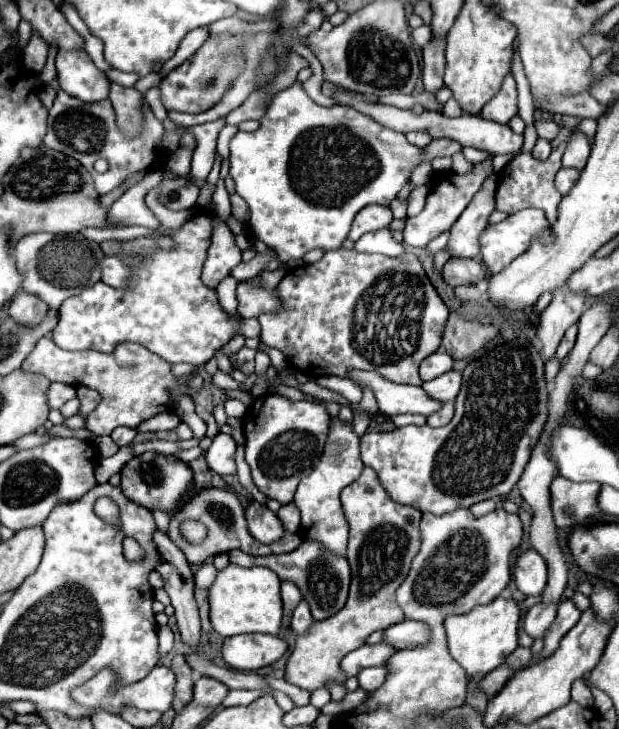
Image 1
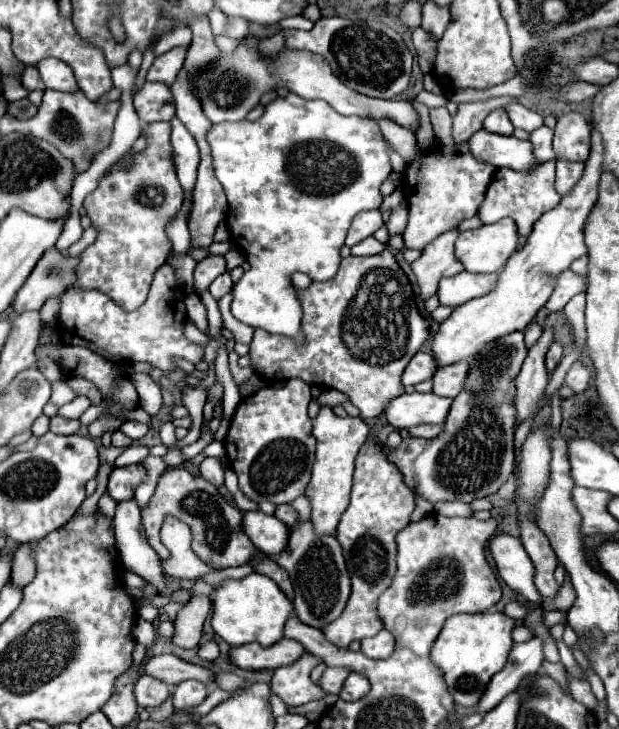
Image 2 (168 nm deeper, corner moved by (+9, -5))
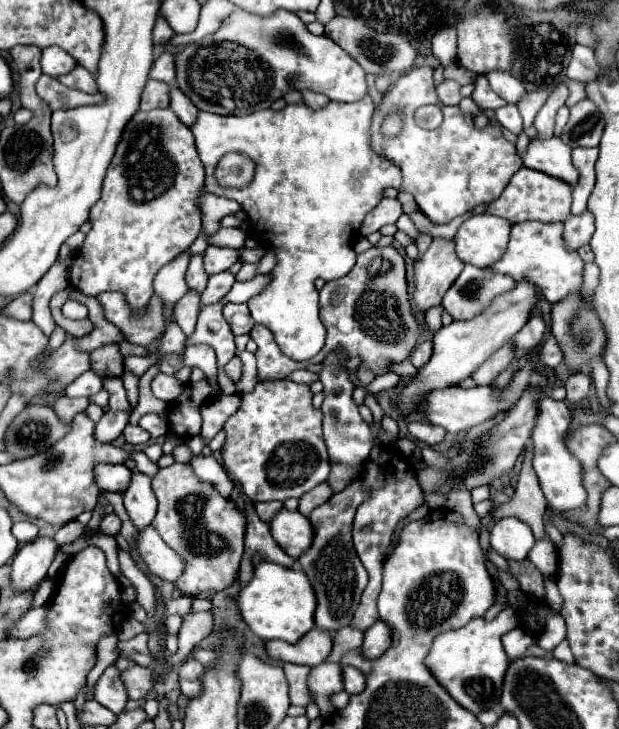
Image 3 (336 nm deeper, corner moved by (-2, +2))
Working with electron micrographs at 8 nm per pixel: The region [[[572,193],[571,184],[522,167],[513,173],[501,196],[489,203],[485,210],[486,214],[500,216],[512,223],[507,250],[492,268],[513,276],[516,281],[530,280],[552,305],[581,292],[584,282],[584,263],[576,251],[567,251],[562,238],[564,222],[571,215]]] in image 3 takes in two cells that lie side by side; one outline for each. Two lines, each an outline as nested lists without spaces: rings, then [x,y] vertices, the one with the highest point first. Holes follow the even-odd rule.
[[[522,167],[515,171],[501,196],[488,204],[485,213],[510,220],[512,224],[528,221],[564,223],[571,215],[573,187],[543,172]]]
[[[528,221],[512,224],[507,250],[499,261],[492,264],[496,272],[513,276],[516,281],[528,279],[540,290],[540,295],[552,305],[571,294],[581,292],[584,263],[576,251],[567,251],[562,232],[564,223]]]

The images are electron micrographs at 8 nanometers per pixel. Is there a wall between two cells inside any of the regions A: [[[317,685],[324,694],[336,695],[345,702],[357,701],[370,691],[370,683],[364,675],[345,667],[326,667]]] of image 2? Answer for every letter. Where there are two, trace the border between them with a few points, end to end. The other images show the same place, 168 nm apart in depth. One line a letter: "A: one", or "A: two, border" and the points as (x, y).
A: two, border (350, 671), (343, 681), (338, 695)

